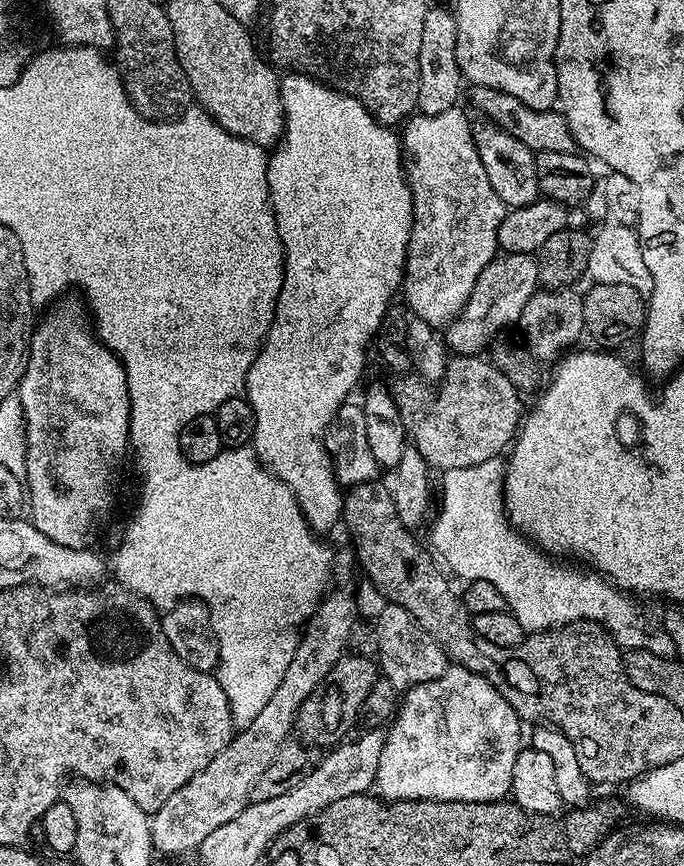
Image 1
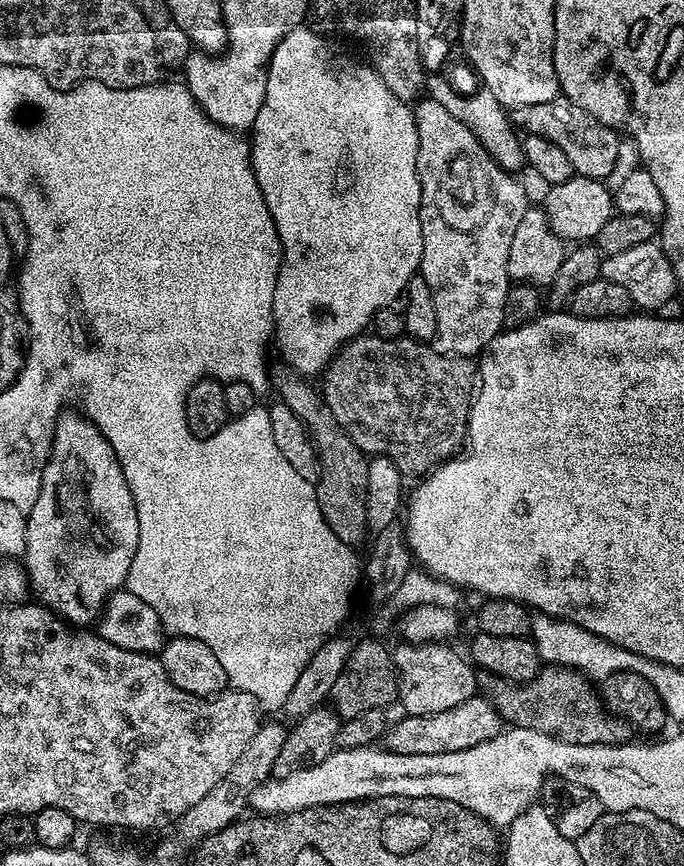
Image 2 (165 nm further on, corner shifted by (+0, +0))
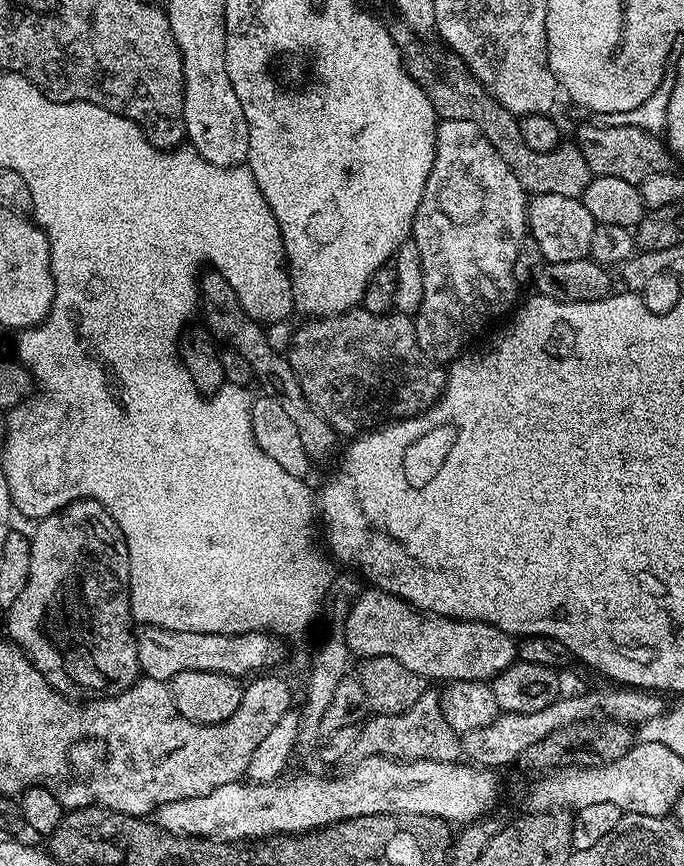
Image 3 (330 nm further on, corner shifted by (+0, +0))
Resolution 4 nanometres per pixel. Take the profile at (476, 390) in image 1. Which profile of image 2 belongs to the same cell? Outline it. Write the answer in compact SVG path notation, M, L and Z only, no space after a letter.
M361 334L349 340L333 356L322 373L322 379L322 395L326 406L354 446L361 448L369 457L390 458L390 462L394 462L394 466L398 466L405 477L423 478L465 447L470 389L474 384L474 364L471 359L443 356L427 343L414 340L407 334L399 338Z

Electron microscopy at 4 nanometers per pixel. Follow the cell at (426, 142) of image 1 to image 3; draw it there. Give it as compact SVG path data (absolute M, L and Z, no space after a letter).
M441 119L436 125L436 157L434 166L426 178L426 186L422 194L422 202L418 202L418 210L414 214L412 223L412 234L410 239L418 246L418 254L422 254L422 306L414 317L416 321L416 333L418 334L418 346L431 360L437 362L451 362L469 347L468 339L476 336L491 320L496 320L499 316L507 317L513 311L517 303L516 291L518 285L514 278L514 262L518 256L519 247L526 235L528 226L528 202L529 197L524 191L524 187L514 178L510 166L502 162L498 156L498 151L492 147L486 137L483 136L478 126L470 121L452 121Z

